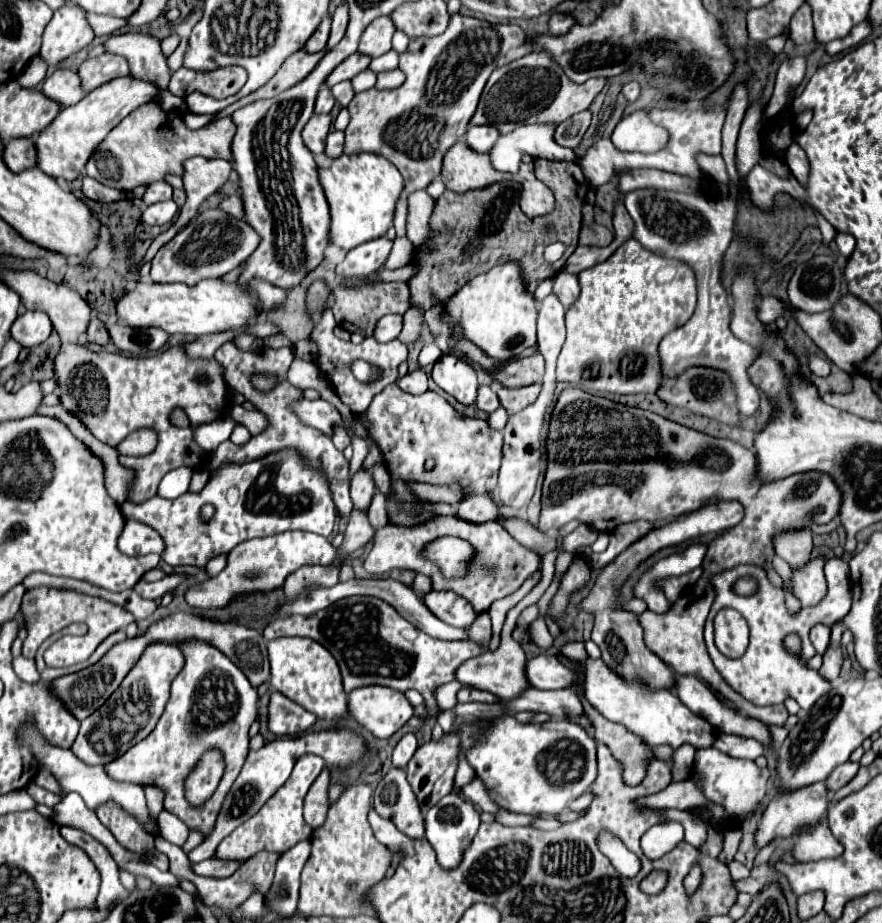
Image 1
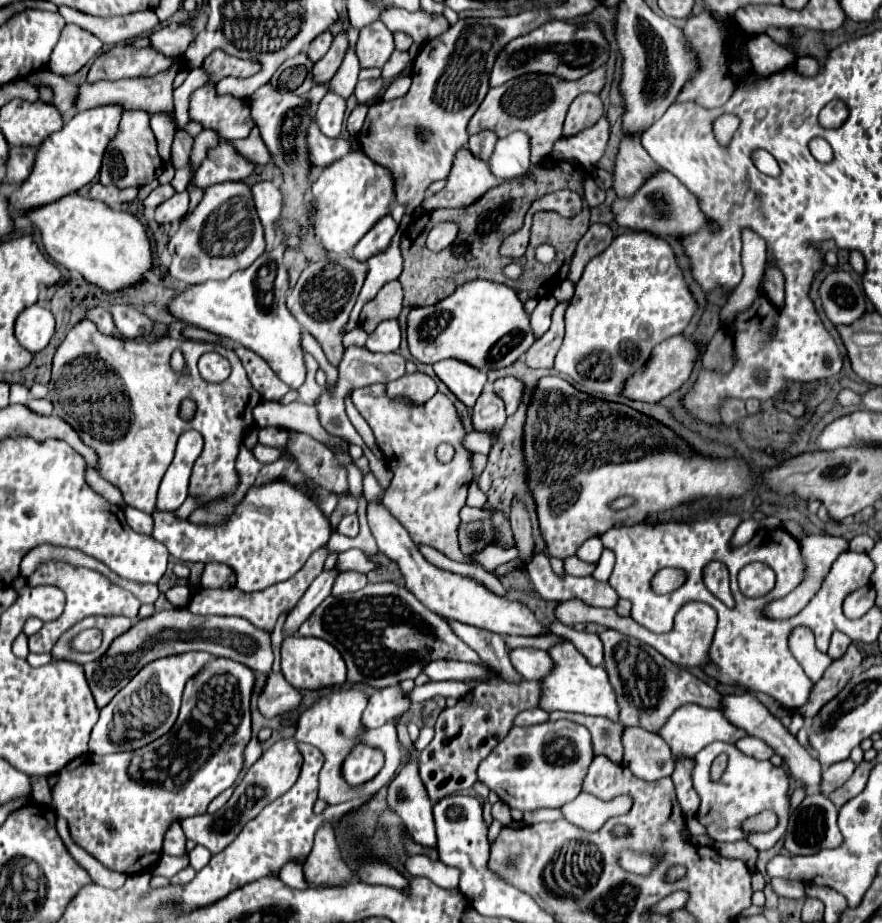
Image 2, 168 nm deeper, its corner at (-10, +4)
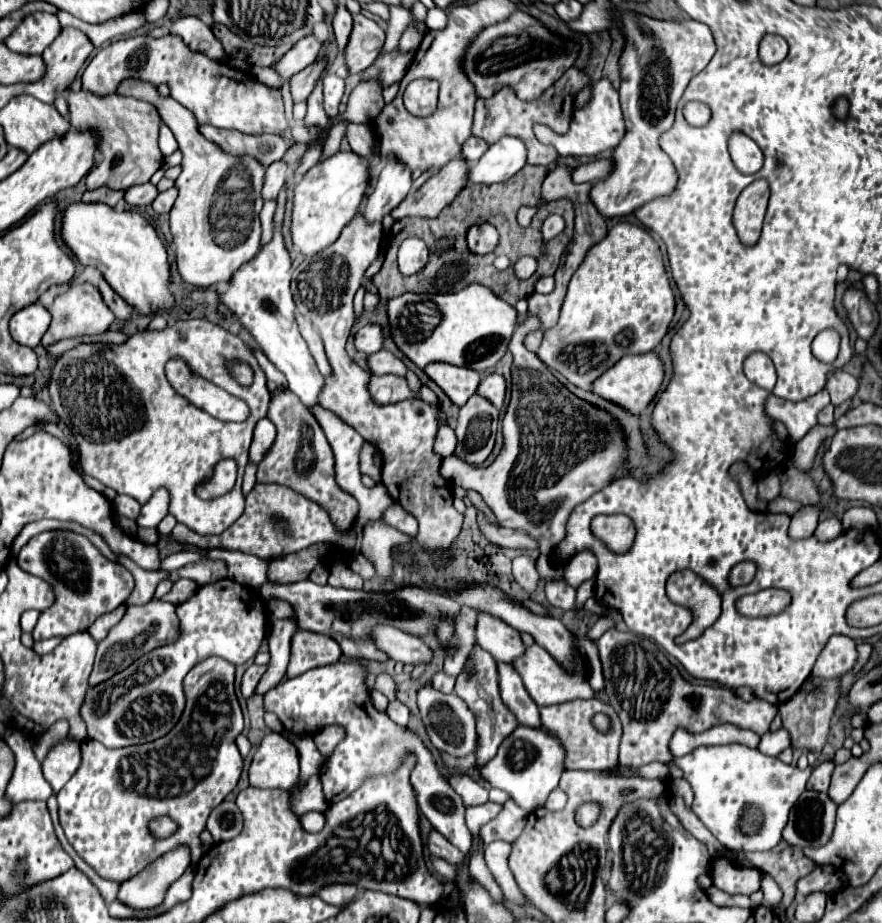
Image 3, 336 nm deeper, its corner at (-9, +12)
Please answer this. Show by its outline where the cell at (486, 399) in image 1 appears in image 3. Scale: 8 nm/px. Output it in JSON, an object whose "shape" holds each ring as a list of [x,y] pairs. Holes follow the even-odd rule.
{"shape":[[[473,395],[459,411],[455,435],[457,447],[453,455],[471,465],[481,465],[495,443],[499,411],[487,399]]]}

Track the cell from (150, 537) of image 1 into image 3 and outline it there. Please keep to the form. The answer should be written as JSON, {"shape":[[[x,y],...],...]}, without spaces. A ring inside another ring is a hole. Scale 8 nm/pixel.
{"shape":[[[117,495],[113,501],[113,507],[115,507],[117,515],[125,515],[129,519],[137,519],[137,515],[141,511],[141,505],[135,499],[131,499],[129,495]]]}

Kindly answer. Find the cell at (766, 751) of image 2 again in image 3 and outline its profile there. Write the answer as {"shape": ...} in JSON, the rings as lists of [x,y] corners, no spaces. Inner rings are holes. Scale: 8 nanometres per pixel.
{"shape":[[[779,729],[775,733],[767,731],[759,743],[759,751],[769,757],[777,757],[787,747],[791,747],[791,739],[787,739],[787,731],[783,731],[783,729]]]}

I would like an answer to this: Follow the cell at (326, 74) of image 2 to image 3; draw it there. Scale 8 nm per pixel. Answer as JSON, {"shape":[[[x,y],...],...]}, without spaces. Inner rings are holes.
{"shape":[[[323,59],[319,63],[311,63],[309,67],[305,67],[303,71],[299,71],[297,75],[291,77],[291,95],[293,95],[295,103],[305,101],[309,97],[309,93],[315,87],[315,83],[321,79],[325,67],[327,67],[327,63]]]}

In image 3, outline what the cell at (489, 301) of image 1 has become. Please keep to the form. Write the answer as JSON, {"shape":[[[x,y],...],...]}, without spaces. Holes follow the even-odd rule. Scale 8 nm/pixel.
{"shape":[[[469,285],[451,295],[403,293],[387,301],[387,317],[395,345],[419,369],[441,361],[483,373],[505,355],[517,327],[517,311],[483,285]]]}

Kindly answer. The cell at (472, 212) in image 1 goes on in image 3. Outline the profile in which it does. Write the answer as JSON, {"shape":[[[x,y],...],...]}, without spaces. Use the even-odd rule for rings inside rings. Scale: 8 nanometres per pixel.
{"shape":[[[525,165],[523,171],[519,171],[517,175],[513,175],[511,179],[507,179],[507,183],[495,183],[491,187],[475,187],[475,185],[467,185],[453,203],[449,203],[441,215],[437,219],[415,219],[415,217],[407,217],[401,221],[395,221],[395,225],[391,227],[389,233],[389,241],[387,241],[387,257],[385,263],[381,267],[381,271],[373,277],[373,285],[377,287],[377,293],[383,299],[391,299],[391,297],[399,297],[407,291],[413,293],[457,293],[461,289],[465,289],[469,283],[479,283],[489,287],[495,295],[499,295],[501,299],[505,299],[511,307],[515,307],[515,303],[519,299],[527,299],[533,293],[535,287],[535,279],[545,277],[545,275],[553,275],[555,269],[559,267],[561,261],[561,253],[565,251],[567,243],[571,241],[571,231],[573,231],[573,219],[575,219],[575,211],[571,207],[571,203],[567,201],[559,201],[559,203],[549,203],[547,207],[541,207],[537,211],[537,215],[533,217],[531,225],[527,229],[519,227],[517,223],[517,211],[519,207],[533,207],[539,203],[539,191],[541,191],[541,183],[545,179],[545,167],[531,167]],[[549,215],[561,215],[565,219],[565,229],[553,237],[547,243],[549,249],[549,259],[541,257],[541,225]],[[479,223],[491,223],[499,229],[499,247],[493,253],[487,255],[475,255],[467,249],[467,229]],[[407,237],[419,237],[427,243],[429,247],[429,261],[427,265],[415,273],[415,275],[401,275],[397,271],[397,249],[401,245],[403,239]],[[497,255],[507,255],[511,259],[511,263],[515,263],[519,257],[523,255],[531,255],[537,259],[537,271],[535,275],[531,275],[527,281],[517,279],[515,275],[507,275],[507,269],[497,273],[497,269],[493,267],[493,259]]]}

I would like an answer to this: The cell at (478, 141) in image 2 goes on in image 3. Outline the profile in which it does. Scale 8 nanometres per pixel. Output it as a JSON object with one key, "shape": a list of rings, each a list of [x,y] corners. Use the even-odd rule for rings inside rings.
{"shape":[[[471,137],[471,139],[467,139],[467,143],[463,143],[463,151],[461,151],[461,157],[465,159],[465,161],[477,161],[485,151],[487,151],[487,143],[483,143],[481,139],[475,139],[475,137]]]}

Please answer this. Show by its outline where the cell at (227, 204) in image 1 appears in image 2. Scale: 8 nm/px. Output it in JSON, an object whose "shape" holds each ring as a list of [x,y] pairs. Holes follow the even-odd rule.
{"shape":[[[272,181],[256,183],[252,187],[252,199],[254,199],[254,205],[256,205],[256,211],[258,211],[258,217],[260,217],[262,225],[266,225],[266,253],[268,253],[278,243],[276,231],[274,231],[276,215],[280,215],[280,193],[278,193],[278,187]]]}

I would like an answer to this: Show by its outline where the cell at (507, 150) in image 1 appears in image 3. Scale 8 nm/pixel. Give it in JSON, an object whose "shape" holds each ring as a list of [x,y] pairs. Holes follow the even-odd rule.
{"shape":[[[503,137],[501,141],[491,145],[477,163],[469,165],[467,181],[483,185],[503,183],[517,171],[521,171],[525,161],[527,161],[527,149],[523,147],[521,139]]]}

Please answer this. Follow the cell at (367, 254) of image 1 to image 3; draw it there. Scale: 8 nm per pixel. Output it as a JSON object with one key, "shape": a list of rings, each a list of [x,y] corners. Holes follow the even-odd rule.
{"shape":[[[389,157],[375,181],[371,197],[367,199],[367,215],[371,215],[371,219],[381,221],[383,215],[393,211],[407,197],[409,189],[411,171],[397,157]]]}

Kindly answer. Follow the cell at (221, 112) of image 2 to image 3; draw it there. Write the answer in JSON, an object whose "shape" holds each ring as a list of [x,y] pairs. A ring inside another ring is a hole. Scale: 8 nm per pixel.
{"shape":[[[135,35],[109,43],[83,71],[83,91],[105,97],[117,93],[119,83],[129,77],[147,81],[155,87],[167,83],[173,91],[173,99],[187,107],[199,125],[237,129],[247,135],[281,135],[287,131],[281,89],[267,87],[251,73],[229,67],[229,63],[219,63],[199,51],[189,51],[179,35],[167,35],[159,39],[151,35]]]}

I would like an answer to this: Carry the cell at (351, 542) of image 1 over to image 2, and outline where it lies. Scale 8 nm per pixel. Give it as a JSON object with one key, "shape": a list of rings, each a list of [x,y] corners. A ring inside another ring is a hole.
{"shape":[[[334,567],[334,569],[330,569],[330,571],[322,571],[322,573],[314,579],[314,583],[312,583],[312,585],[308,587],[308,591],[304,593],[304,597],[298,601],[296,609],[294,609],[292,613],[288,613],[288,617],[286,617],[284,629],[286,629],[288,635],[294,635],[294,633],[298,631],[300,623],[304,623],[304,619],[308,619],[308,615],[330,595],[332,585],[334,585],[338,573],[340,573],[340,571],[336,571],[336,567]]]}

